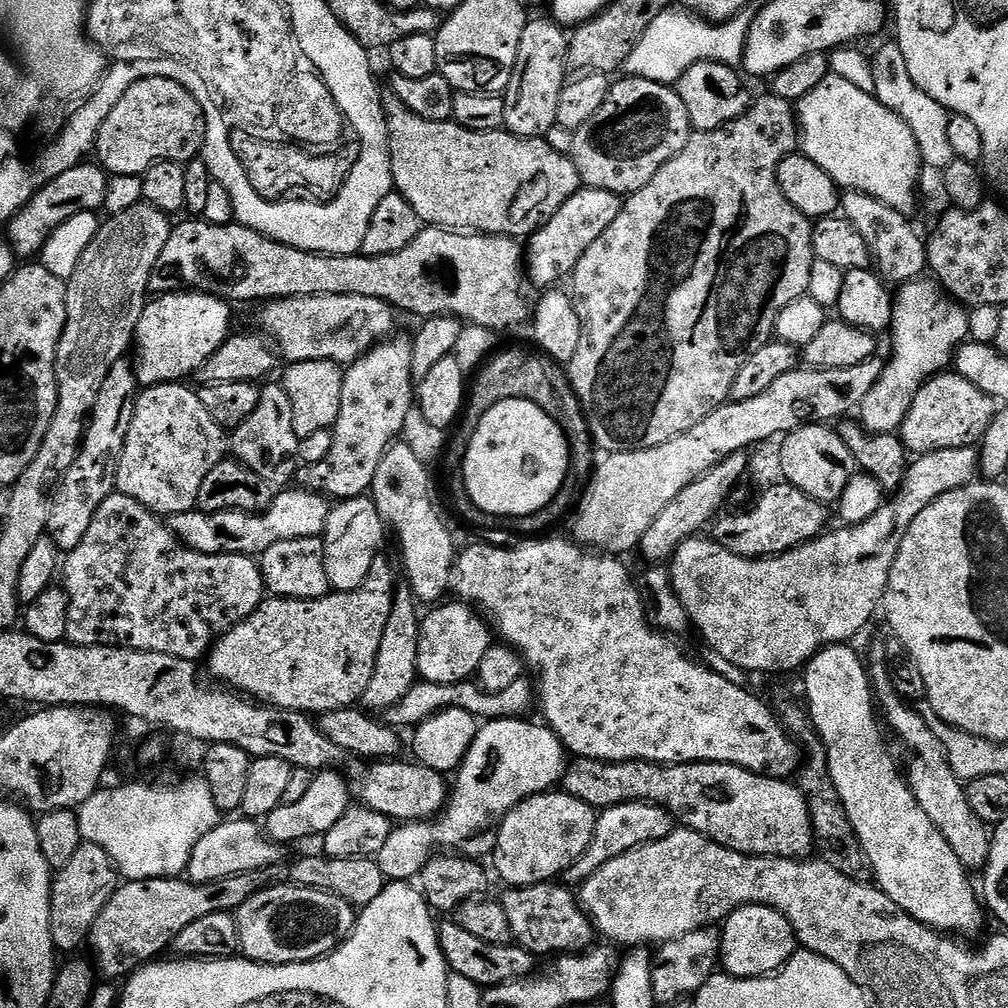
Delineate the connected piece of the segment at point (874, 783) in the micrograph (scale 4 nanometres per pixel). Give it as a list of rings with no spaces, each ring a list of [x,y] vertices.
[[[847,643],[830,644],[820,649],[811,660],[808,661],[803,669],[804,675],[804,692],[808,695],[806,699],[806,711],[811,719],[813,728],[816,729],[816,735],[822,741],[824,749],[828,752],[828,773],[834,782],[834,790],[838,790],[838,798],[842,798],[842,806],[846,810],[846,814],[850,818],[850,826],[854,826],[854,834],[860,839],[860,845],[866,857],[867,867],[872,868],[872,872],[876,875],[875,883],[881,892],[884,892],[897,904],[902,910],[906,910],[916,920],[923,921],[929,927],[938,929],[941,933],[952,934],[948,932],[976,932],[984,924],[985,909],[982,907],[981,897],[972,889],[972,880],[969,869],[965,868],[963,862],[958,858],[958,854],[954,854],[954,850],[950,850],[950,842],[946,842],[946,838],[942,838],[942,834],[934,826],[934,822],[930,822],[930,818],[926,818],[926,814],[922,810],[922,806],[918,806],[918,802],[914,798],[914,794],[908,788],[908,781],[905,773],[896,765],[894,757],[888,753],[888,744],[884,741],[885,729],[882,727],[881,721],[878,719],[878,708],[874,703],[872,694],[872,682],[868,678],[868,669],[865,661],[860,661],[860,656],[854,649],[848,648]]]

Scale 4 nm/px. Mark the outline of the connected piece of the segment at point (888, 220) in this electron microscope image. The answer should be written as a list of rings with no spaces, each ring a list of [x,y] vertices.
[[[848,190],[842,196],[842,216],[860,231],[868,242],[871,259],[881,277],[889,285],[907,284],[925,275],[928,268],[928,245],[925,237],[916,233],[909,217],[903,216],[891,204],[863,190]]]

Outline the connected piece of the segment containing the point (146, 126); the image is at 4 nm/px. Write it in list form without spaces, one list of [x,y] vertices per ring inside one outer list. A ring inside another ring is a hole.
[[[151,76],[134,82],[126,94],[110,110],[96,139],[95,155],[113,177],[143,177],[145,172],[163,160],[187,162],[203,153],[206,130],[210,120],[204,117],[205,105],[179,79],[171,76]]]

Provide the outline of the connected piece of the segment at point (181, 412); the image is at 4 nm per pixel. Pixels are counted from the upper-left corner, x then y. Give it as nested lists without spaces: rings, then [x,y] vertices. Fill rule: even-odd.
[[[184,382],[175,384],[155,384],[153,388],[144,388],[136,398],[136,417],[130,426],[130,434],[126,434],[126,446],[122,450],[122,458],[118,466],[118,478],[116,479],[116,487],[122,494],[126,494],[151,508],[157,514],[165,514],[169,517],[176,516],[180,512],[190,512],[197,507],[196,499],[202,490],[202,482],[206,482],[206,474],[210,474],[210,470],[214,470],[214,466],[218,466],[220,460],[225,459],[230,452],[230,436],[226,433],[225,425],[220,424],[215,418],[211,410],[204,405],[203,395],[198,391],[191,392],[189,385]]]

